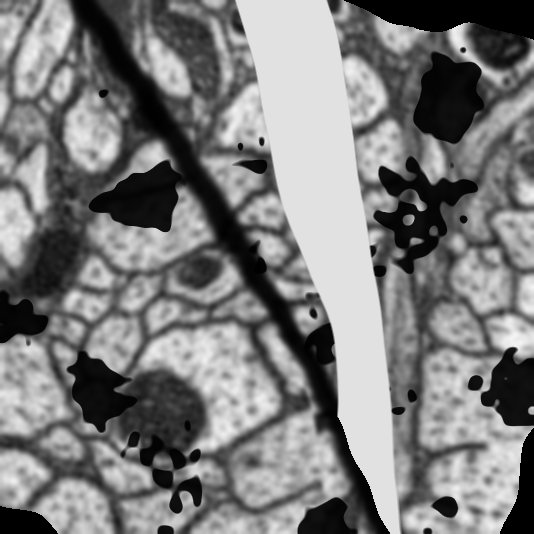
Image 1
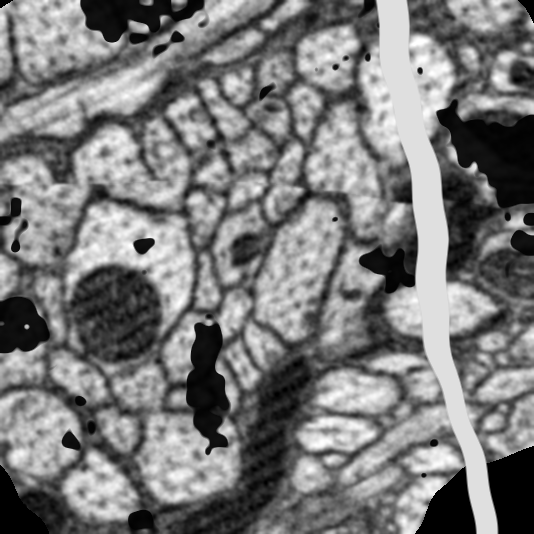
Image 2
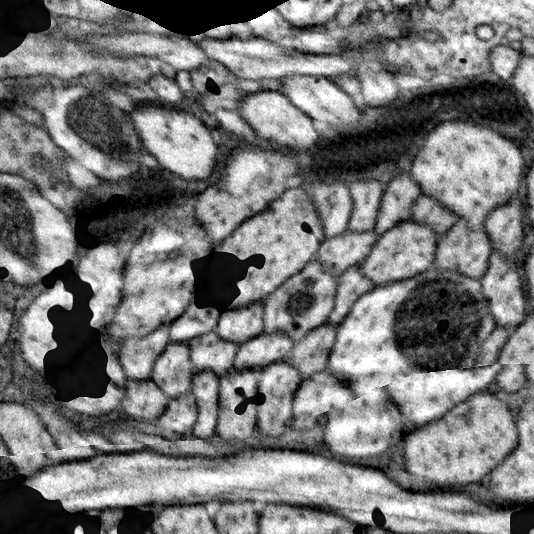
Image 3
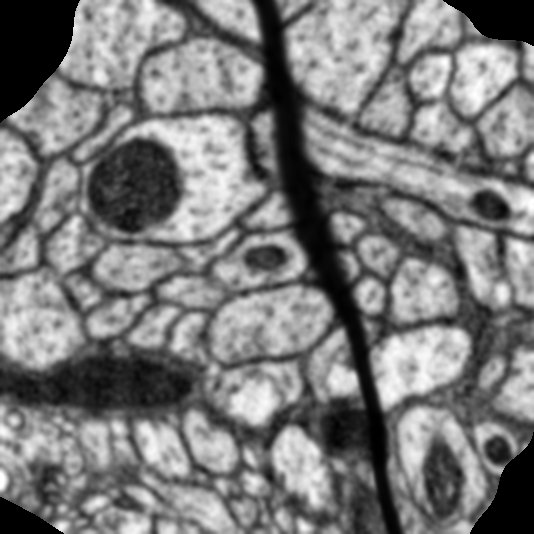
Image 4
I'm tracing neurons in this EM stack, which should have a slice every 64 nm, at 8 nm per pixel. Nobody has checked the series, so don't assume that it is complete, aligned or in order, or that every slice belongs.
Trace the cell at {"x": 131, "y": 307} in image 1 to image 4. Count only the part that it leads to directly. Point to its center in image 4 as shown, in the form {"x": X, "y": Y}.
{"x": 194, "y": 290}

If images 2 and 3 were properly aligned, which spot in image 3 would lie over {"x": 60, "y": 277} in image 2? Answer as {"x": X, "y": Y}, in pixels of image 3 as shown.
{"x": 486, "y": 388}

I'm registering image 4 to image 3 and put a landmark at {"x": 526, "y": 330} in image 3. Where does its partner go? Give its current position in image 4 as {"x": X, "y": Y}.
{"x": 61, "y": 142}

